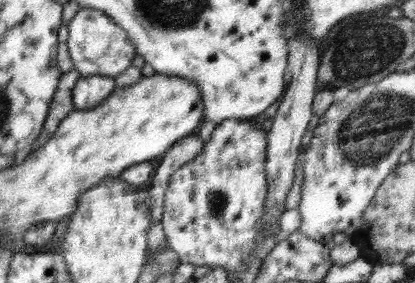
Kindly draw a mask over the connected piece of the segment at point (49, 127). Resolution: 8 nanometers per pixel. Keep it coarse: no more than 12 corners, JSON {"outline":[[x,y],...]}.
{"outline":[[63,73],[51,100],[48,117],[31,152],[49,140],[61,120],[75,109],[73,88],[81,74]]}

